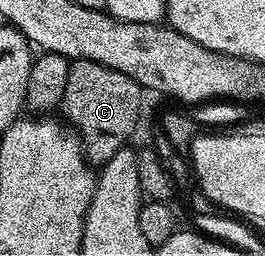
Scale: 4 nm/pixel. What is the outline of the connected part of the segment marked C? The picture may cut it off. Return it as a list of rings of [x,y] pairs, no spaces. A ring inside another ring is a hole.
[[[73,61],[68,70],[68,86],[64,86],[64,98],[60,112],[70,119],[69,127],[76,130],[86,153],[86,163],[91,166],[107,164],[120,149],[127,147],[130,135],[138,124],[142,112],[142,85],[133,76],[120,70],[112,70],[100,62]]]

